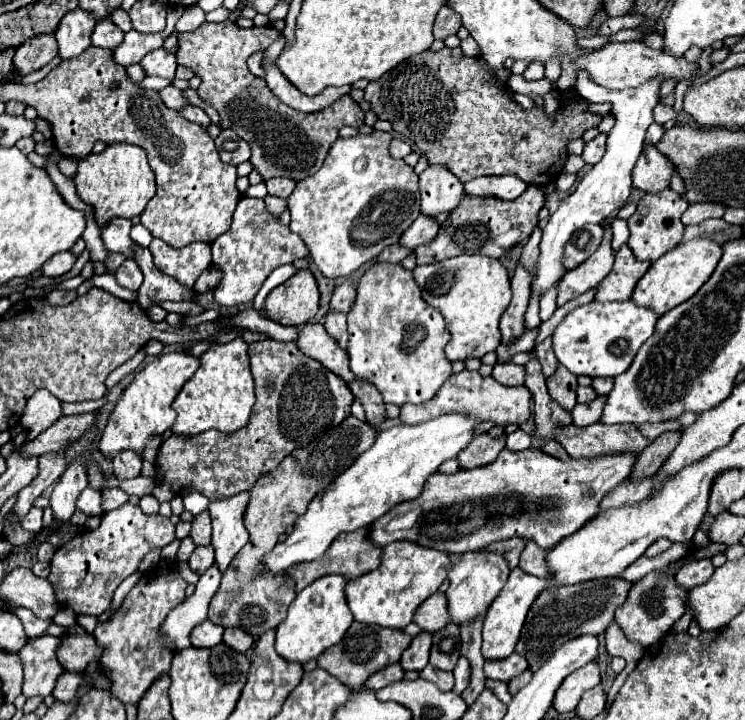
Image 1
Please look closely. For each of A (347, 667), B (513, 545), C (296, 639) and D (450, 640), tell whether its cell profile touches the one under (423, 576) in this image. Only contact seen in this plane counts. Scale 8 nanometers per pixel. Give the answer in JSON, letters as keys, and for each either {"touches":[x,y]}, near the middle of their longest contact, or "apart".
{"A":{"touches":[378,625]},"B":"apart","C":{"touches":[347,602]},"D":"apart"}

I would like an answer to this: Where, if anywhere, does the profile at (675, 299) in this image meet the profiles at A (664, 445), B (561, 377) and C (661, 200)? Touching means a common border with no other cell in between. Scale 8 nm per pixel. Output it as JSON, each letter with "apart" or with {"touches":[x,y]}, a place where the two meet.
{"A":"apart","B":"apart","C":{"touches":[666,253]}}

